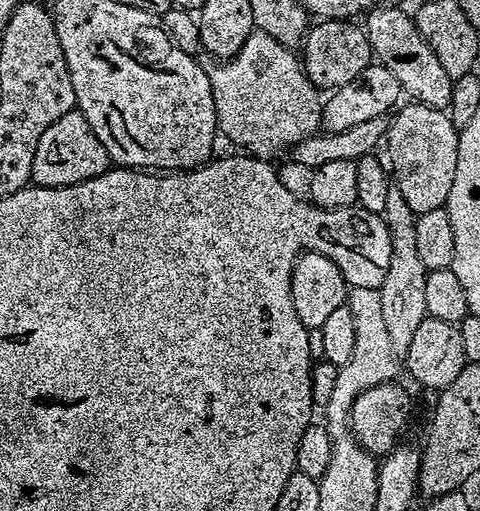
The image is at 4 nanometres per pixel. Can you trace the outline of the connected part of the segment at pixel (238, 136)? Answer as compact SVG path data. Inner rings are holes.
M256 29L232 58L213 65L215 67L211 66L209 73L212 97L216 101L218 130L238 146L235 148L270 161L273 155L282 155L285 151L287 154L300 141L319 134L323 104L323 100L318 99L319 88L310 82L302 70L301 58L291 48L280 45L276 37L268 37L268 33Z

